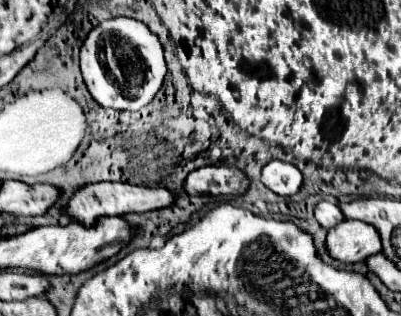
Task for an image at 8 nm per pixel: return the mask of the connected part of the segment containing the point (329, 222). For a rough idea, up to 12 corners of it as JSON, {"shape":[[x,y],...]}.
{"shape":[[320,201],[314,209],[316,221],[332,229],[344,215],[338,205]]}

